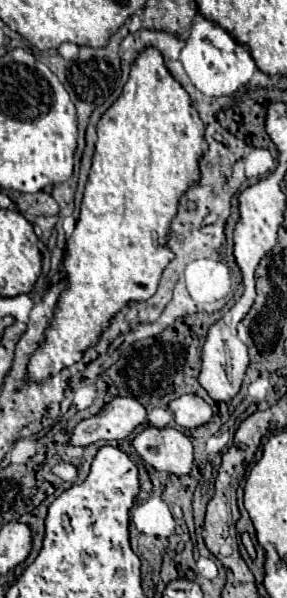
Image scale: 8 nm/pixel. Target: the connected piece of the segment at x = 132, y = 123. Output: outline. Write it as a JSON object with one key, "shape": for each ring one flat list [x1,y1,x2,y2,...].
{"shape":[[154,48,142,52,132,64,124,92,98,122,96,154,84,190,80,218,68,240,68,258,64,260,68,288,60,296,44,344,30,358,28,376,32,380,40,382,78,362,82,352,98,342,100,332,108,328,110,318,114,318,120,308,130,300,146,300,156,292,162,270,174,258,166,246,166,234,176,216,178,200,200,178,198,158,206,150,202,132,204,126,188,92,166,70,162,54]]}

